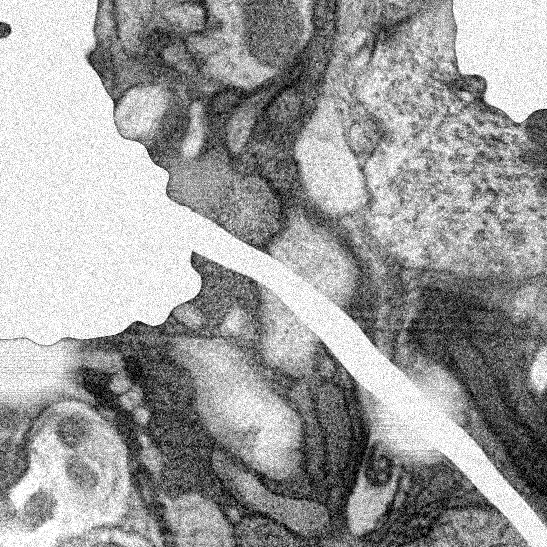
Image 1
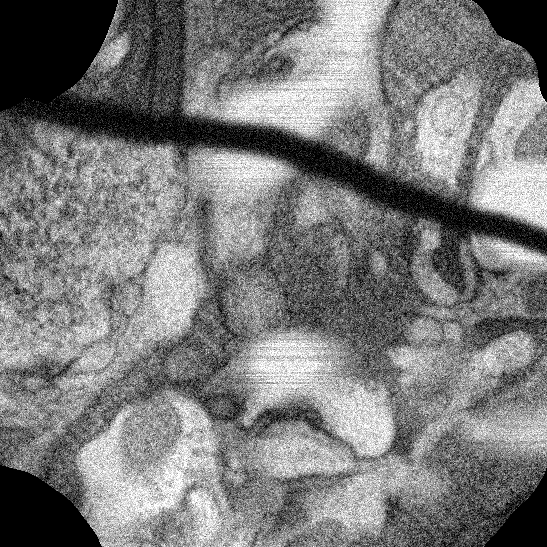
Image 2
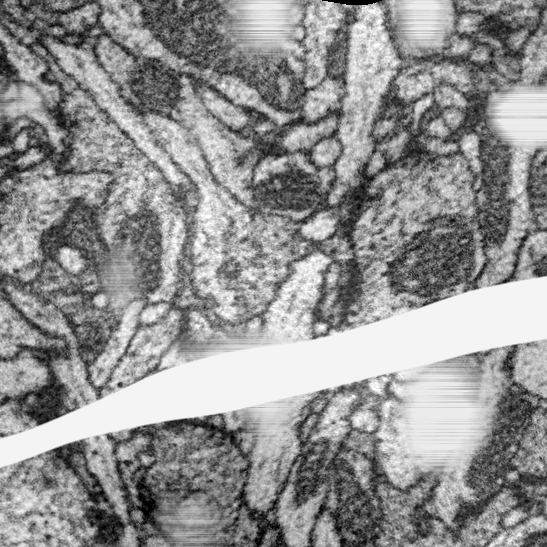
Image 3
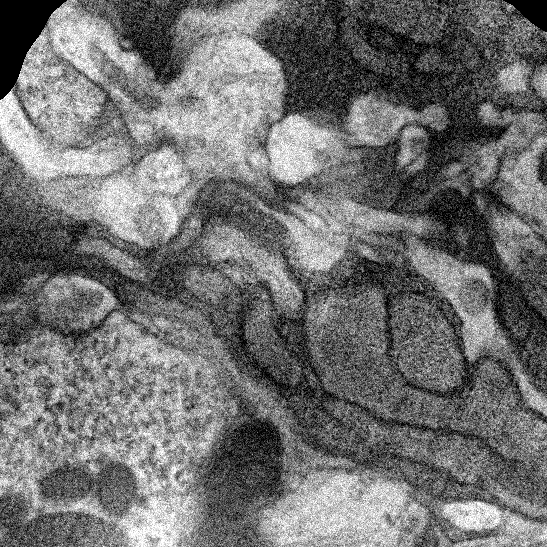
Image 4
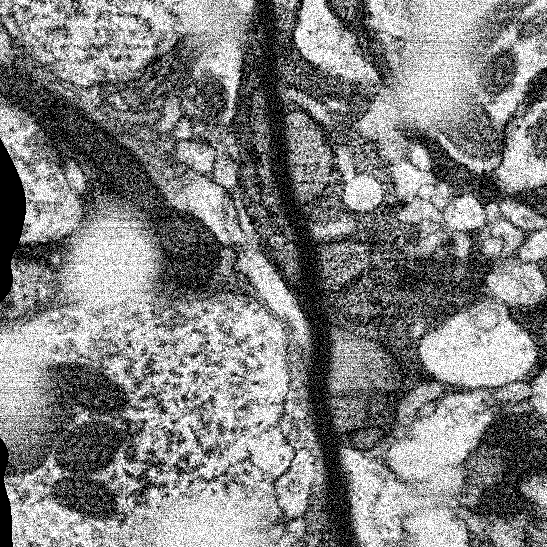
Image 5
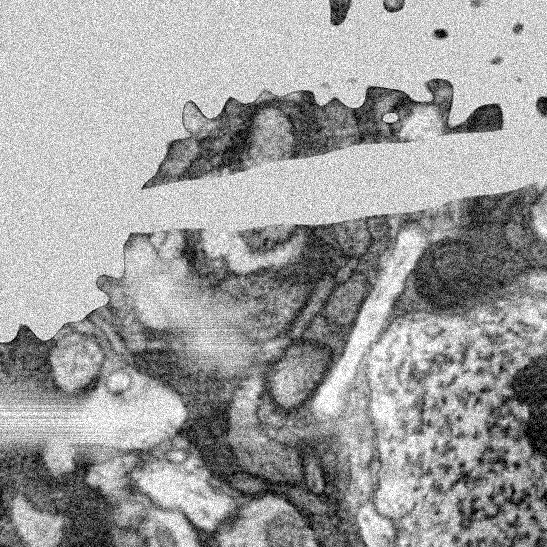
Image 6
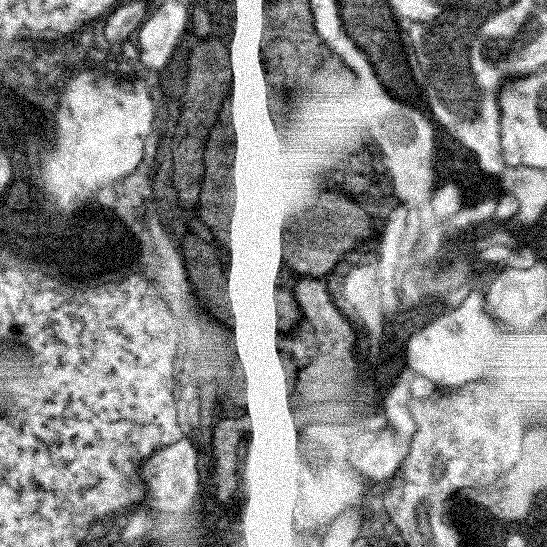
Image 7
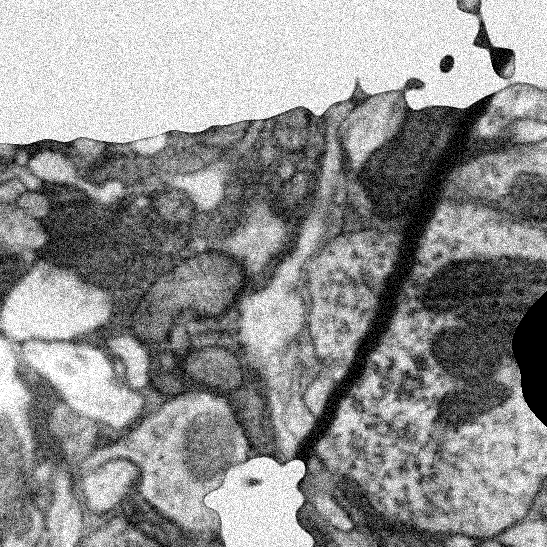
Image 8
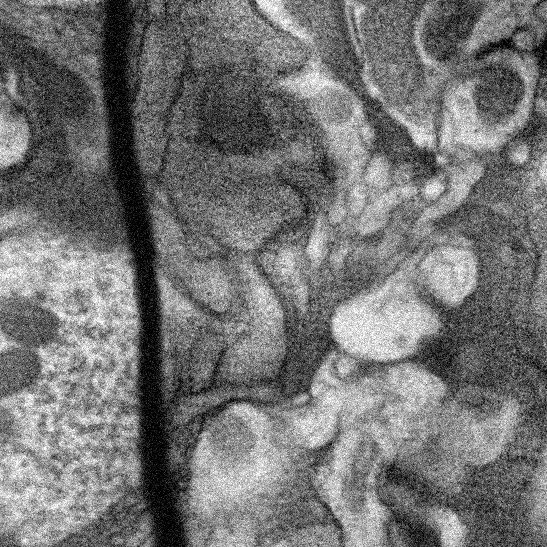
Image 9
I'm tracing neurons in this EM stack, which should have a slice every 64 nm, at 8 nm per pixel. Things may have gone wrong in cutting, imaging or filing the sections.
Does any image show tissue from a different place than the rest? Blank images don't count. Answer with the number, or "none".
3

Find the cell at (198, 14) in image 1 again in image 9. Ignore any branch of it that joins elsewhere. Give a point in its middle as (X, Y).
(347, 482)

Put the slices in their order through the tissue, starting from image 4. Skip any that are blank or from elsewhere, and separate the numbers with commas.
4, 7, 9, 6, 5, 8, 2, 1

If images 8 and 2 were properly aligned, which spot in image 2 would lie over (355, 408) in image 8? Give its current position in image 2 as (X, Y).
(16, 301)

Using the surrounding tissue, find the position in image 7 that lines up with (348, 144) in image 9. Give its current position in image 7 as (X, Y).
(416, 167)

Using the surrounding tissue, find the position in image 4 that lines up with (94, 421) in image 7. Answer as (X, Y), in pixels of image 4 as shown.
(97, 387)

